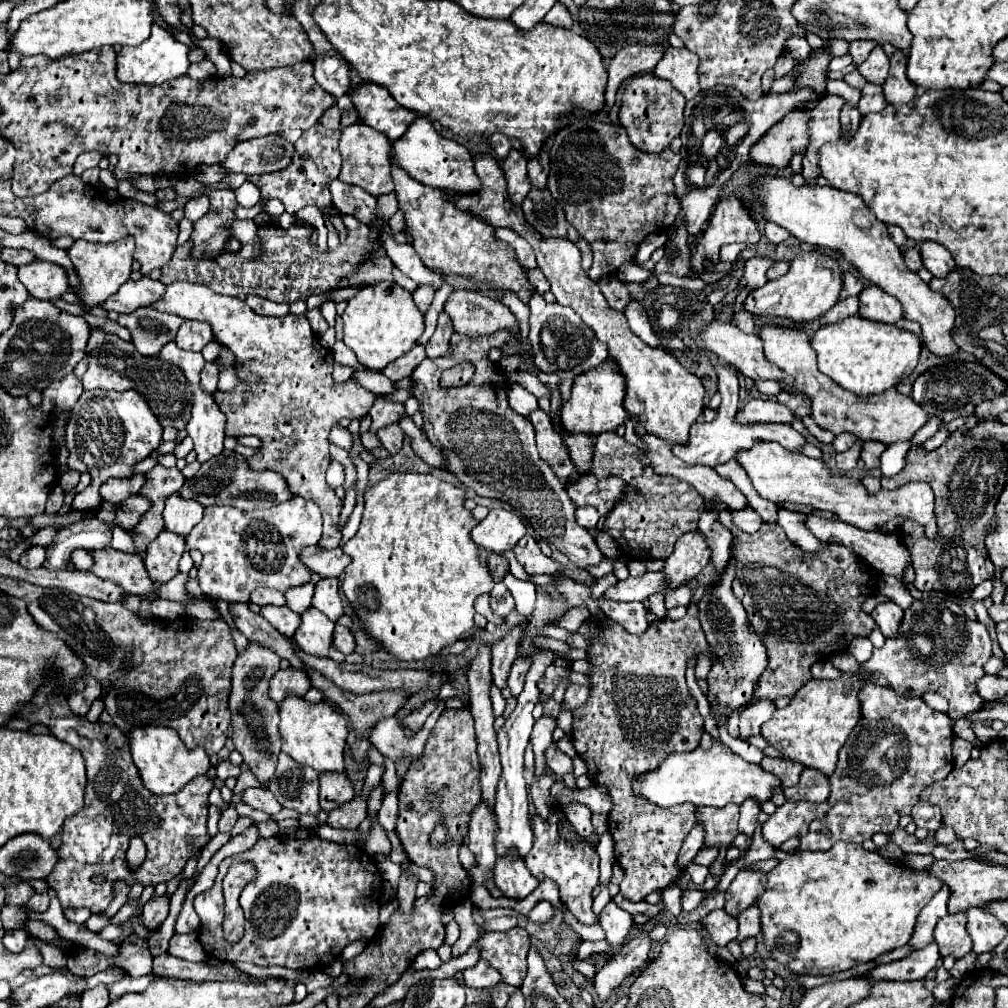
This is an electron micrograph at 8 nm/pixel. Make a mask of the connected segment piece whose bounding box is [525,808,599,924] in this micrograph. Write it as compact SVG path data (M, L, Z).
M553 808L547 820L543 820L539 814L531 816L531 828L535 834L535 844L531 852L525 856L525 866L529 872L543 880L551 878L557 882L561 890L561 902L567 906L567 910L577 916L581 924L595 924L597 916L593 914L593 898L591 890L597 886L599 880L599 854L591 844L569 844L569 840L561 840L559 836L559 824L565 820L565 814L561 808Z

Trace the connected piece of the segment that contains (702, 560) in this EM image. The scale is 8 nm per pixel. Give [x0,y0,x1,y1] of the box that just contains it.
[663,532,711,594]

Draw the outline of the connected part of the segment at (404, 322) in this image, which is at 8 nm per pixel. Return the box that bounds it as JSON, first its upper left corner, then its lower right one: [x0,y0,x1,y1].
[343,282,423,372]

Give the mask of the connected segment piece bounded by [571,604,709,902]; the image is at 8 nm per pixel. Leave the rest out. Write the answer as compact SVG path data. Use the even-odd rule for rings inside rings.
M691 604L687 608L687 616L681 620L669 620L661 618L649 624L649 628L641 634L629 634L619 622L605 618L603 622L597 622L597 636L589 640L587 648L587 662L605 662L601 668L593 668L589 674L589 700L573 710L573 746L577 754L587 764L587 774L591 780L599 786L605 786L613 808L609 812L609 832L615 842L615 858L621 864L625 876L621 886L621 894L629 898L631 902L641 902L643 896L647 896L653 890L665 890L677 882L681 876L681 868L677 866L677 856L681 850L681 844L685 836L691 832L695 824L695 806L693 804L677 804L673 808L657 808L655 804L649 804L649 800L641 800L633 792L633 776L639 776L641 772L649 772L649 768L657 768L669 752L691 752L699 746L703 728L703 718L697 710L697 700L689 694L689 688L685 684L685 664L687 658L693 652L709 650L709 644L705 640L705 634L701 630L699 618L697 618L697 604Z

